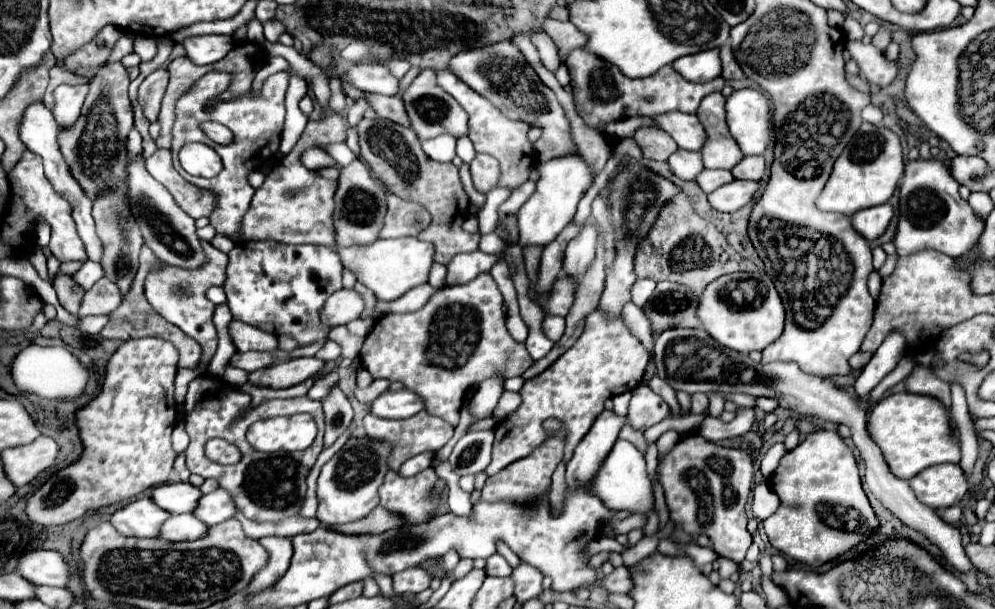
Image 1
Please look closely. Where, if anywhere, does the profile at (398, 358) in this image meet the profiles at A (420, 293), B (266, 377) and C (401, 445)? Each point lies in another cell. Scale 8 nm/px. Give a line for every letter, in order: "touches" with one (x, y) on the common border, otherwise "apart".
A: touches (408, 311)
B: apart
C: touches (440, 418)

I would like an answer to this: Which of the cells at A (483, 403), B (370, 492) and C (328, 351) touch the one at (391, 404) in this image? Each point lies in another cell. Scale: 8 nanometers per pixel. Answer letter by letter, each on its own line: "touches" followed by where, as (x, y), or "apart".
A: apart
B: apart
C: apart

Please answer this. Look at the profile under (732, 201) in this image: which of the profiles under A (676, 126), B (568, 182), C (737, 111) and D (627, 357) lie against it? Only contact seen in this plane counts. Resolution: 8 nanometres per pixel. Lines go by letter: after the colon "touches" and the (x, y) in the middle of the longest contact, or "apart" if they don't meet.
A: apart
B: apart
C: apart
D: apart

